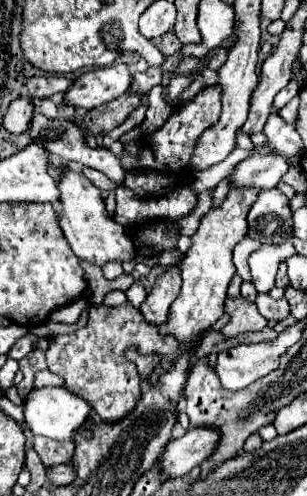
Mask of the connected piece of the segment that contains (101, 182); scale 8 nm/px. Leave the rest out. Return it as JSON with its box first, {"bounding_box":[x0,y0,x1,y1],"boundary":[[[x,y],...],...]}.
{"bounding_box":[83,168,115,192],"boundary":[[[83,168],[83,174],[85,174],[85,176],[91,180],[91,184],[97,186],[99,190],[105,190],[105,192],[115,190],[115,186],[105,178],[105,174],[101,174],[101,172],[93,170],[93,168]]]}

